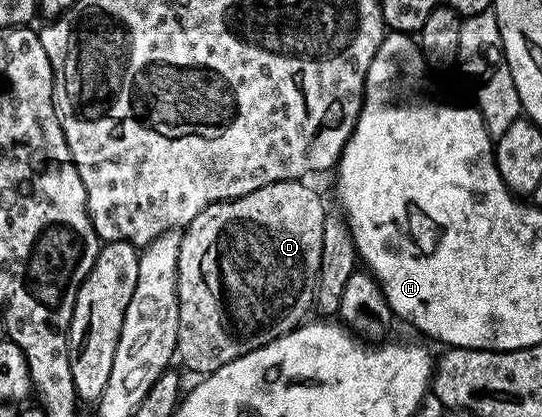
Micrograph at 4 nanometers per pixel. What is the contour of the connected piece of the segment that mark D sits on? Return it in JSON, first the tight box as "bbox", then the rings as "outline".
{"bbox":[177,180,327,374],"outline":[[[281,180],[268,186],[260,186],[260,190],[252,190],[252,194],[244,194],[240,198],[221,200],[210,204],[192,222],[186,225],[181,233],[182,241],[178,251],[178,350],[177,359],[190,372],[209,374],[220,370],[220,366],[228,366],[236,358],[248,354],[252,350],[260,350],[260,346],[268,346],[276,338],[288,334],[292,329],[307,319],[306,311],[314,308],[314,292],[318,288],[318,271],[320,270],[320,250],[324,239],[324,218],[327,205],[322,205],[318,192],[309,188],[302,180]]]}

